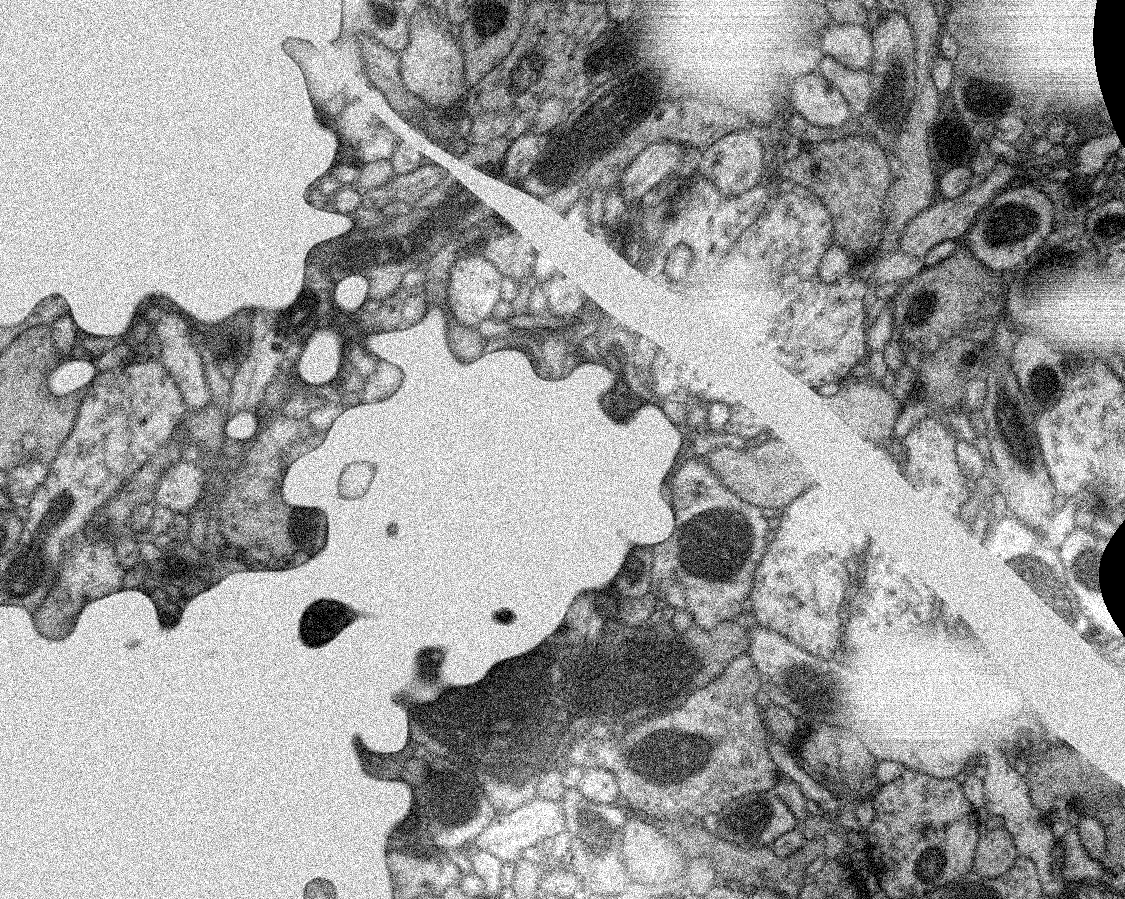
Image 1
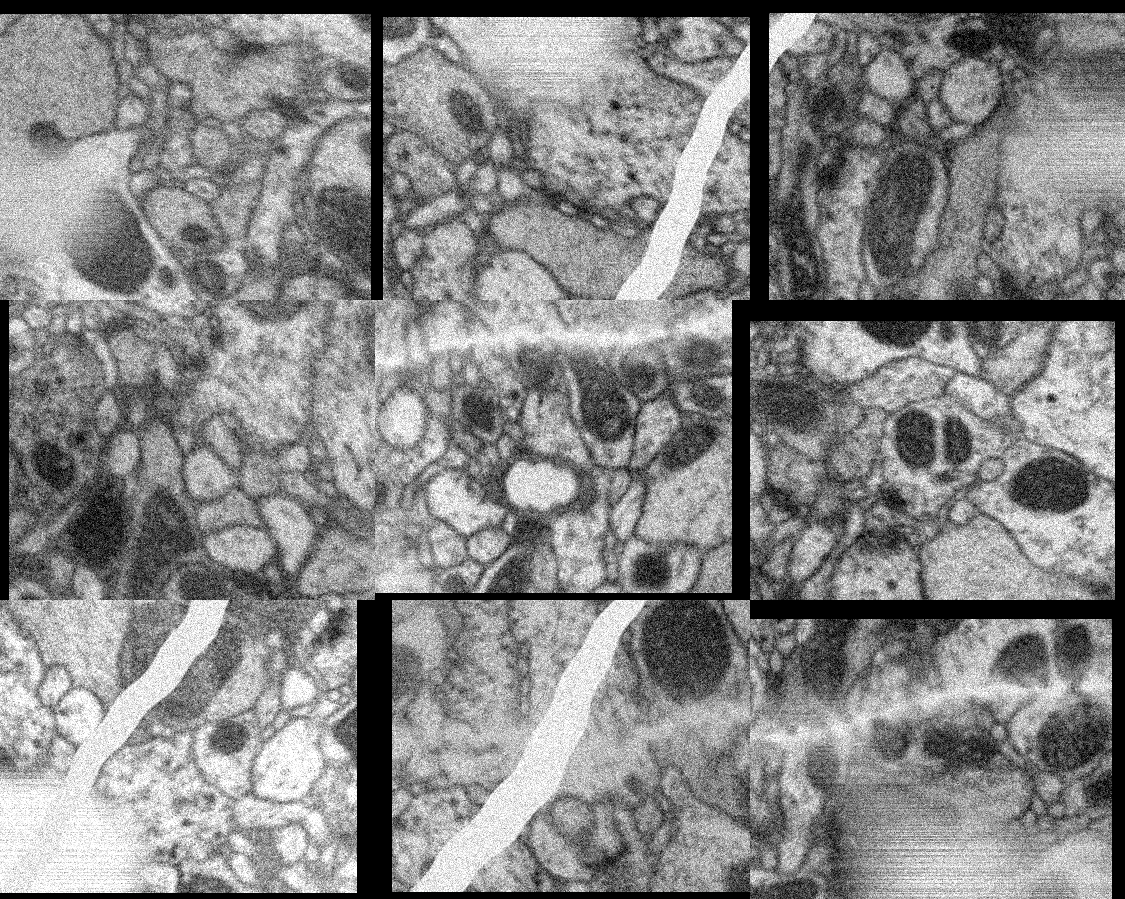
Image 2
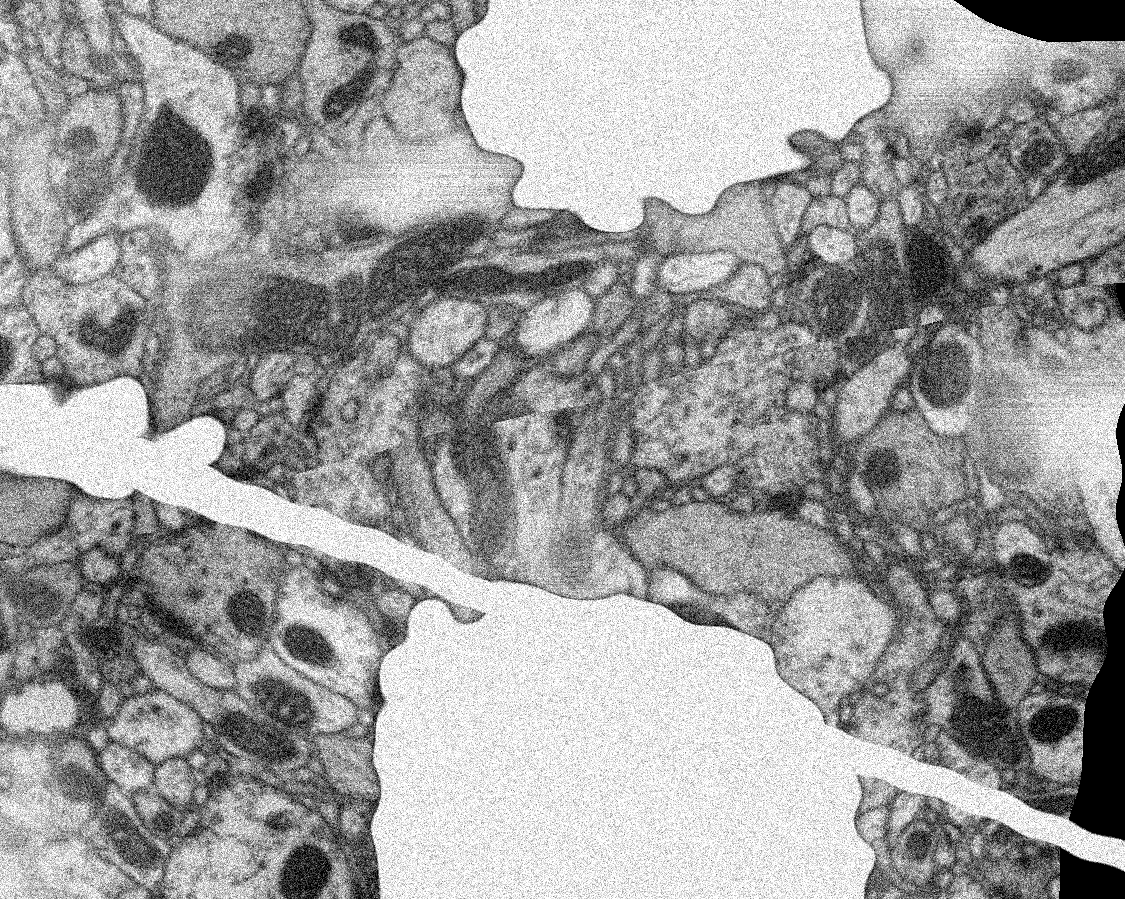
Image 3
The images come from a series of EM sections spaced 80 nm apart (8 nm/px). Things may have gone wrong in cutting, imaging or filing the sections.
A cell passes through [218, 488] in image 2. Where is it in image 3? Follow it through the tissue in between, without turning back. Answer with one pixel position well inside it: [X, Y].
[861, 206]

